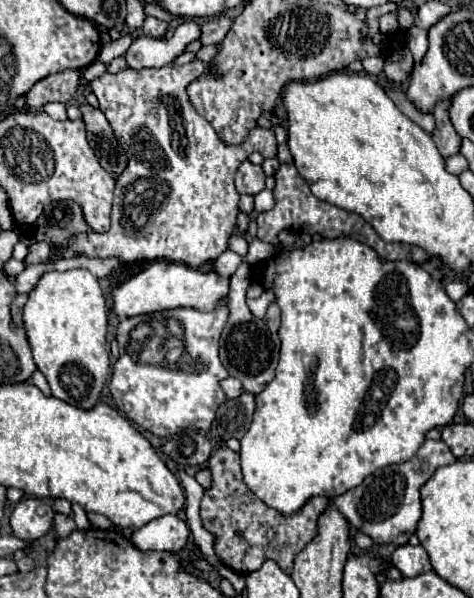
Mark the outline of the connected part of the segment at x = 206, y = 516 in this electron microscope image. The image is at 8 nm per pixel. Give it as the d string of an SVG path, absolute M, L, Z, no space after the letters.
M220 447L208 459L208 469L212 471L212 487L204 493L200 503L200 517L206 531L210 531L214 539L214 551L220 561L234 569L240 575L252 573L262 565L262 561L272 559L280 565L284 573L292 573L294 557L304 549L304 545L316 535L316 519L330 503L326 497L312 497L306 505L292 515L282 515L276 509L268 507L260 501L242 481L240 469L240 453Z

